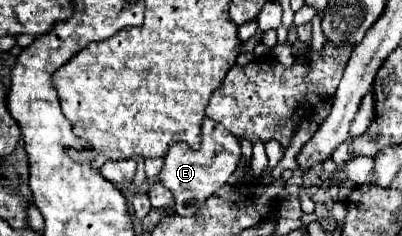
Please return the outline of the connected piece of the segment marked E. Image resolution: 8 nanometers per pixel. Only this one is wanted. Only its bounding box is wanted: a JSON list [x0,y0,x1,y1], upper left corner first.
[158,118,240,216]

